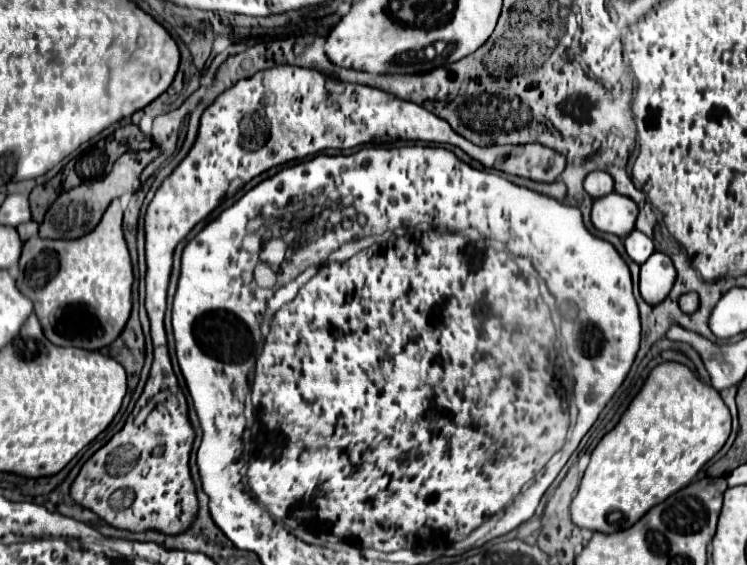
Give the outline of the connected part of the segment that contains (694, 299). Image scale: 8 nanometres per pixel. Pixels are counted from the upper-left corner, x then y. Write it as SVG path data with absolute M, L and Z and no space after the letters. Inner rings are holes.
M695 292L683 294L683 296L679 298L679 306L681 306L681 310L683 310L685 314L691 314L691 312L695 312L695 310L699 308L699 296L697 296Z

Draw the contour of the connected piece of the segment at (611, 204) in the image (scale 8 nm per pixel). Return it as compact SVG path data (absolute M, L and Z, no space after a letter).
M611 192L593 202L591 222L601 232L625 238L635 228L637 212L637 204L631 198Z

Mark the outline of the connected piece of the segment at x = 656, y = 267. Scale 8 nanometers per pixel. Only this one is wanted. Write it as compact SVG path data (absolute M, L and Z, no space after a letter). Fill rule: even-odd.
M655 252L645 264L641 264L639 290L645 302L659 304L671 290L675 282L675 268L667 254Z

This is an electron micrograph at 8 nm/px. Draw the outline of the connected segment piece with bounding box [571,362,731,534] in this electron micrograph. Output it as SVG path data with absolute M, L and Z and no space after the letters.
M659 364L651 370L641 392L633 398L619 424L609 434L605 434L593 450L579 492L571 504L573 522L581 528L603 534L613 534L633 526L647 514L649 508L657 506L673 492L685 488L703 468L703 464L709 462L723 448L729 434L731 414L719 392L713 390L709 384L697 380L693 372L683 364Z

